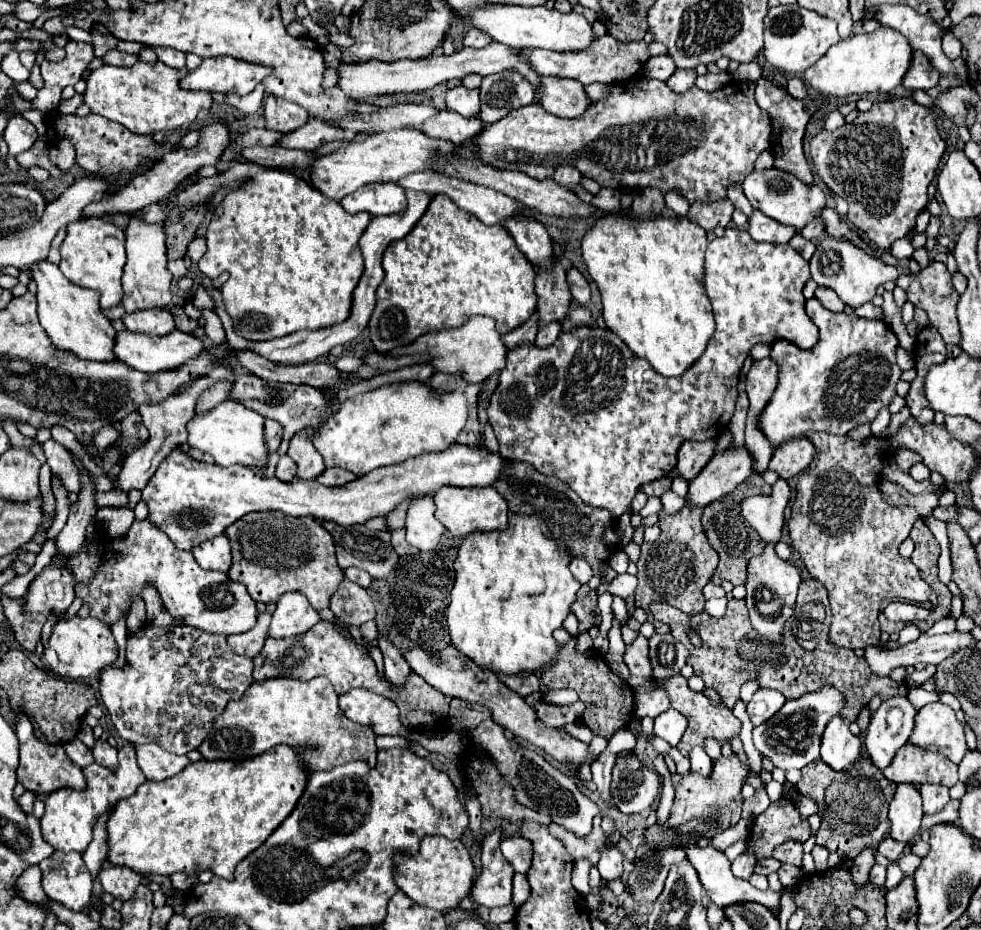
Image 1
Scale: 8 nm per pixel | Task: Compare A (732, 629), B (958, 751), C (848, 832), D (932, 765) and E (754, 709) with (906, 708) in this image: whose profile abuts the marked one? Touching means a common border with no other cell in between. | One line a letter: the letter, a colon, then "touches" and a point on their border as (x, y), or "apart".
A: touches (891, 696)
B: touches (914, 725)
C: touches (873, 762)
D: touches (894, 755)
E: apart

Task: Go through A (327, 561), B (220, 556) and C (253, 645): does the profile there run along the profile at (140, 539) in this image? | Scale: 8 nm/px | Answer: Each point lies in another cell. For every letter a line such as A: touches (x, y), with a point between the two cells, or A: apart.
A: touches (242, 584)
B: touches (202, 567)
C: touches (247, 630)

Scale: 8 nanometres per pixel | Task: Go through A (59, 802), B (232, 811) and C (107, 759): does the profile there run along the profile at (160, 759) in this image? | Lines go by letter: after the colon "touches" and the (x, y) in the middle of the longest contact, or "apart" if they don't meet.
A: touches (138, 764)
B: touches (169, 776)
C: apart

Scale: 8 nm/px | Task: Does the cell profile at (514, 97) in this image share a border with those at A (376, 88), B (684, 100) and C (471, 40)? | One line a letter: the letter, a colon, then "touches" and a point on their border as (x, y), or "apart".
A: touches (511, 70)
B: touches (508, 112)
C: apart

